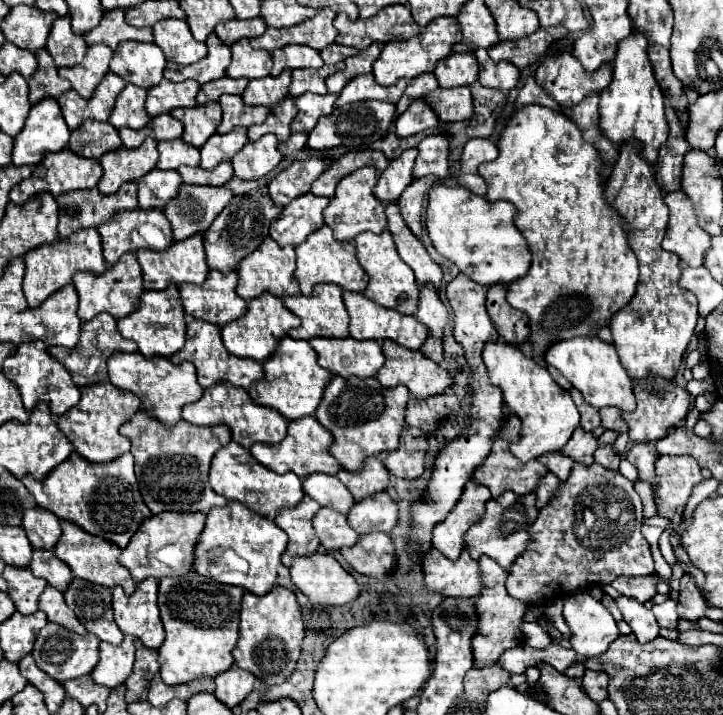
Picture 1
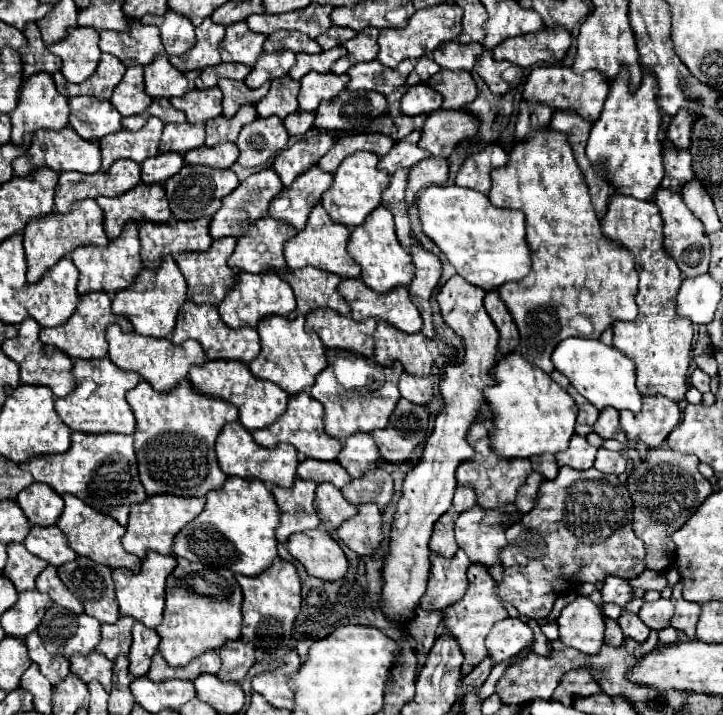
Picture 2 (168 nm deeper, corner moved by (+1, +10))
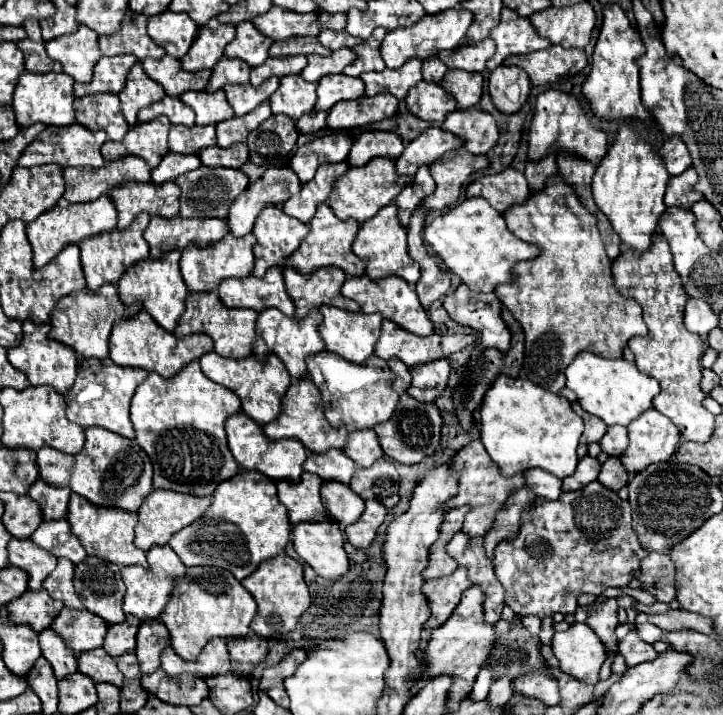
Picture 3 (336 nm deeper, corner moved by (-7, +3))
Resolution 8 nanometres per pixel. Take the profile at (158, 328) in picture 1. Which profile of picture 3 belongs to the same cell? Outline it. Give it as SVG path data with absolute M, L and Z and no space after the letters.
M170 251L170 255L164 255L162 259L146 259L142 263L136 263L126 271L126 275L118 281L118 293L120 301L124 305L142 303L144 311L152 315L152 319L166 331L174 333L178 319L184 313L184 301L188 295L188 289L180 275L180 253Z

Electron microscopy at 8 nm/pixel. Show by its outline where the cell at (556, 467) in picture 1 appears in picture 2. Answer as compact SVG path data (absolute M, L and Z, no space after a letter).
M546 454L546 456L540 456L540 458L532 458L532 464L534 464L534 470L540 472L546 480L552 480L558 474L558 466L556 466L552 454Z

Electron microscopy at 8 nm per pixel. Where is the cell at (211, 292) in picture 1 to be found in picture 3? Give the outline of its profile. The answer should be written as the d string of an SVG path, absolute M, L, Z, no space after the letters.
M250 233L250 235L246 235L246 239L234 239L232 235L226 235L216 245L206 247L206 249L198 249L194 245L186 247L186 251L182 251L180 269L182 269L182 277L184 277L188 291L192 291L192 293L202 293L202 291L216 293L222 279L248 277L250 267L254 267L254 255L252 255L254 245L256 245L256 239Z

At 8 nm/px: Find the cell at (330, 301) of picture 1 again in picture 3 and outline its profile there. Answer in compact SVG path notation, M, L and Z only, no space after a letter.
M284 267L284 283L288 295L296 305L296 319L304 319L320 305L332 305L344 311L358 313L358 303L340 295L340 289L346 281L346 275L336 267L324 267L314 275L298 275L292 267Z

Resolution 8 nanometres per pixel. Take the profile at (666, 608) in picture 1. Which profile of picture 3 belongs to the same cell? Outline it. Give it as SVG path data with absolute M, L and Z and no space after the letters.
M638 613L634 625L638 627L640 637L642 637L646 643L656 643L656 641L662 639L662 629L656 627L656 625L652 625L652 623L648 621L648 615L646 615L646 613Z

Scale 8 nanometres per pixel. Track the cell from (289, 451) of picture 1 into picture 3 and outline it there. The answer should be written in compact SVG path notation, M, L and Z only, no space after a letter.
M302 379L302 383L292 383L290 385L290 389L286 393L286 399L284 399L284 407L282 407L282 417L276 419L274 423L268 423L262 429L264 429L264 435L270 441L298 439L310 453L316 453L316 455L324 455L330 449L344 449L346 439L348 439L346 427L340 427L338 431L334 431L330 427L330 423L326 423L322 395L310 379Z

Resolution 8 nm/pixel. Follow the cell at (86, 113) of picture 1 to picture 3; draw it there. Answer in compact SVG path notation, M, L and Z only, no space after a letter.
M134 55L120 57L102 57L94 67L94 77L88 85L74 85L76 97L86 97L94 93L114 93L118 95L124 89L126 75L136 63Z

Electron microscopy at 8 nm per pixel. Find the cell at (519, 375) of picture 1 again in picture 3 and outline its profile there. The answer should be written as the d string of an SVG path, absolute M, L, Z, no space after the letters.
M500 375L484 395L484 407L482 407L482 443L490 455L490 459L500 467L502 475L510 477L518 471L542 467L560 479L574 473L578 463L578 441L582 435L584 423L582 419L572 411L570 401L562 395L550 393L548 389L534 385L532 381L522 378L510 378Z

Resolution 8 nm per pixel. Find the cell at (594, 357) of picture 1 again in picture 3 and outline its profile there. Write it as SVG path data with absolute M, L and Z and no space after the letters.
M580 351L566 367L566 387L578 395L584 411L600 417L606 425L628 425L638 415L652 407L652 399L660 393L660 385L654 377L644 375L636 363L620 359L600 357L592 351Z

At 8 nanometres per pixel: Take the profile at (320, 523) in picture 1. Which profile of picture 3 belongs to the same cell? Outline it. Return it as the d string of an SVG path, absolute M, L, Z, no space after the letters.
M324 483L322 485L322 503L328 509L328 515L344 531L348 525L356 523L364 511L364 501L358 495L352 495L348 485L342 483Z

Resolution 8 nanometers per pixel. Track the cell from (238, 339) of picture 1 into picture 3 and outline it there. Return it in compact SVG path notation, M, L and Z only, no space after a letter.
M272 267L262 279L254 279L252 275L246 279L224 279L218 295L228 309L254 309L260 313L276 307L288 317L294 317L296 311L284 287L282 267Z

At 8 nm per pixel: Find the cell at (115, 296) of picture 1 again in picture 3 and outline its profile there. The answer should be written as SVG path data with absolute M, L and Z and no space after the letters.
M142 213L138 215L138 219L134 219L134 223L126 229L126 231L108 231L106 235L96 235L94 239L84 239L78 247L82 253L82 269L86 275L86 283L90 291L98 291L102 285L112 283L116 285L120 281L120 277L138 261L144 261L150 257L148 251L148 243L144 241L144 229L150 221L150 215Z

